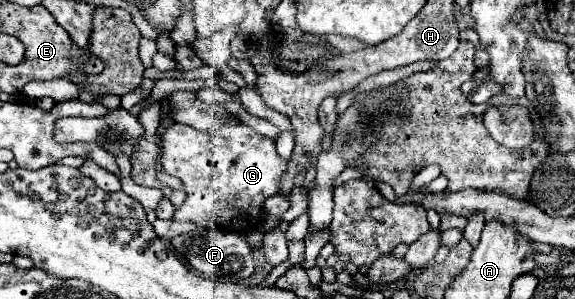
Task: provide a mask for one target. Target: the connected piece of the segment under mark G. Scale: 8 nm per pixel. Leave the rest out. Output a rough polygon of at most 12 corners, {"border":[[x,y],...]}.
{"border":[[172,123],[172,221],[246,233],[288,163],[248,125]]}

